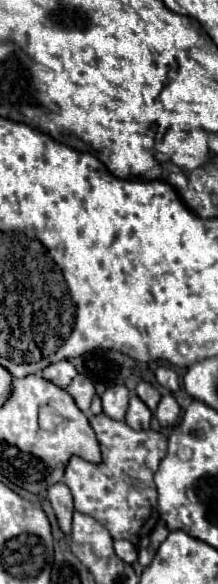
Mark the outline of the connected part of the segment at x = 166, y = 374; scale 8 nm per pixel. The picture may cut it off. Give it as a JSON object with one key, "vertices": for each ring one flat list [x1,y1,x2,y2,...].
{"vertices":[[159,366,157,372,155,372,155,376,157,376,157,382,159,382,163,388,171,390,173,394,179,390,179,378,177,378,175,370,165,368,165,366]]}

